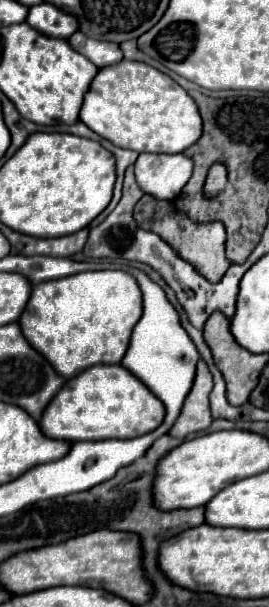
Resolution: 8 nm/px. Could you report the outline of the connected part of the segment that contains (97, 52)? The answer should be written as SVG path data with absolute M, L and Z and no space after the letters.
M74 32L68 38L68 42L72 44L72 48L76 48L76 52L88 56L88 60L92 60L98 68L112 66L124 58L118 44L104 42L104 40L92 40L92 38L84 36L82 32Z

